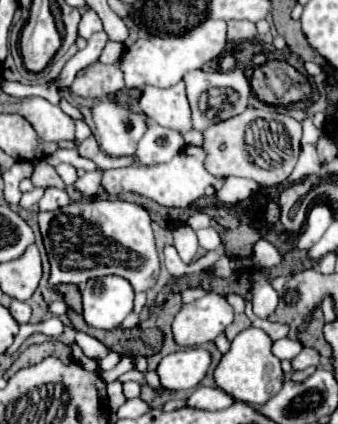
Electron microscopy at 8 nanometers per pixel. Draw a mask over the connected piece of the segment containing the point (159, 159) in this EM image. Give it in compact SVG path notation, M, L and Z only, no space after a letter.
M152 123L138 143L136 157L144 165L156 165L168 163L178 151L182 151L182 133Z

